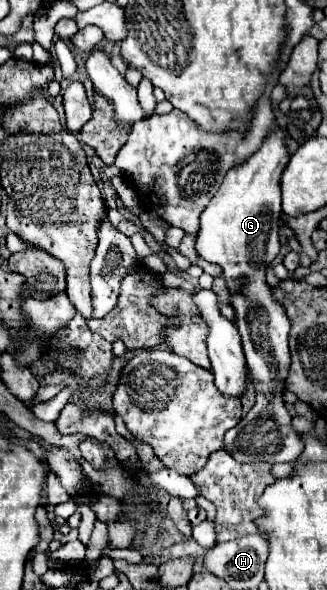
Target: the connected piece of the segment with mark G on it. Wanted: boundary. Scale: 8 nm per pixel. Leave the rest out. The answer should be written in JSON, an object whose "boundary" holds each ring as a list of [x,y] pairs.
{"boundary":[[[276,130],[264,144],[262,148],[252,154],[242,166],[234,166],[228,170],[220,190],[214,194],[210,200],[208,208],[200,216],[200,230],[196,236],[196,254],[200,254],[204,260],[218,264],[224,274],[224,282],[228,286],[228,292],[232,292],[232,308],[236,312],[234,324],[242,336],[242,348],[246,354],[248,370],[254,380],[256,388],[256,404],[252,410],[240,420],[238,426],[226,432],[224,444],[226,452],[232,454],[238,462],[296,462],[296,458],[304,450],[304,440],[302,436],[292,428],[292,416],[288,414],[288,408],[284,404],[284,382],[288,378],[288,366],[290,366],[290,350],[288,350],[288,334],[290,334],[290,322],[286,316],[284,306],[272,296],[272,288],[266,282],[266,268],[270,262],[278,256],[280,252],[280,240],[278,240],[278,228],[280,228],[280,178],[282,172],[290,160],[290,154],[284,146],[284,130]]]}

